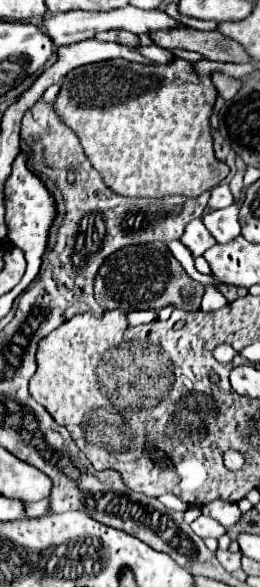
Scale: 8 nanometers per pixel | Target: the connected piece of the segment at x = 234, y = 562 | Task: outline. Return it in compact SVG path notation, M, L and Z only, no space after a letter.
M216 551L216 555L218 555L218 561L224 565L224 569L226 571L236 571L236 569L240 569L240 561L242 561L242 553L230 553L230 551Z

